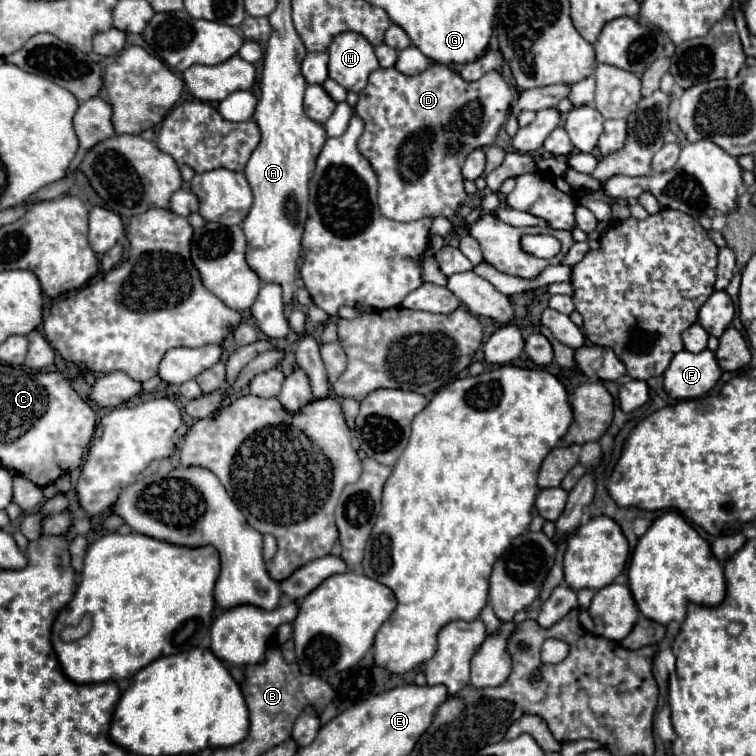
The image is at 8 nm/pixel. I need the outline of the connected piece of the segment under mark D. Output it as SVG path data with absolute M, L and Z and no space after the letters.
M431 64L425 72L417 74L417 76L405 76L401 74L397 68L379 68L375 70L371 76L369 76L369 82L365 86L365 90L361 90L359 94L359 102L355 106L355 114L365 122L365 130L357 142L359 146L359 152L371 162L373 170L377 172L377 178L379 178L379 210L385 218L389 220L397 220L397 222L411 222L411 220L419 220L419 218L437 218L437 216L445 216L445 218L451 218L455 216L457 208L465 202L467 198L467 192L463 190L463 174L461 174L461 166L465 162L465 158L477 150L477 148L485 148L489 144L495 142L501 126L505 124L507 116L509 116L509 106L511 106L511 90L509 86L505 84L503 76L499 72L487 72L483 78L479 78L477 82L465 82L455 70L451 70L449 66L445 64Z

